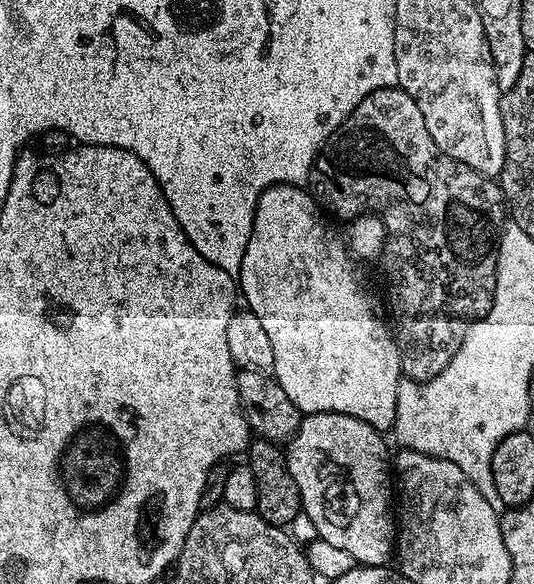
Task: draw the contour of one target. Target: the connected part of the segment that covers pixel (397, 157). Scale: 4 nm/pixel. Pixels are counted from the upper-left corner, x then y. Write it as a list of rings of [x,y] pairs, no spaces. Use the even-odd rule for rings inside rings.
[[[399,87],[379,89],[366,95],[366,99],[358,103],[343,126],[328,138],[320,152],[316,154],[316,162],[308,174],[307,184],[310,186],[312,196],[323,208],[325,205],[330,212],[337,213],[338,216],[344,217],[343,219],[353,216],[352,205],[365,205],[368,208],[365,210],[379,217],[386,234],[382,262],[384,261],[384,273],[388,276],[388,309],[392,312],[391,324],[394,326],[394,340],[400,352],[401,374],[410,381],[429,381],[442,371],[446,371],[450,359],[456,354],[458,347],[462,347],[462,339],[468,334],[469,325],[486,316],[496,294],[496,252],[500,250],[500,235],[504,232],[506,224],[506,202],[499,184],[493,178],[466,167],[466,163],[458,163],[458,159],[450,159],[450,155],[442,152],[438,143],[434,143],[430,131],[426,131],[426,119],[422,119],[418,103],[414,103],[414,99],[410,99],[410,95],[406,95],[406,91]]]

